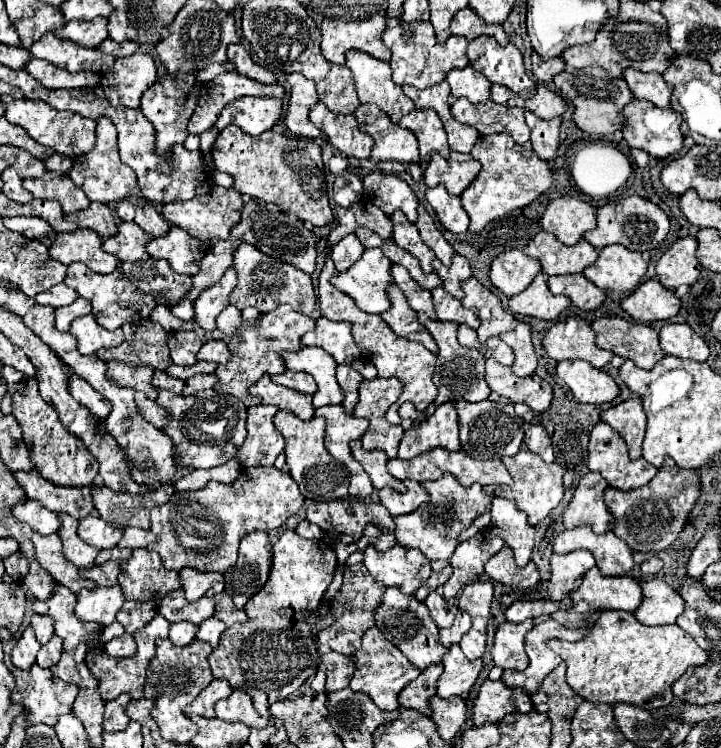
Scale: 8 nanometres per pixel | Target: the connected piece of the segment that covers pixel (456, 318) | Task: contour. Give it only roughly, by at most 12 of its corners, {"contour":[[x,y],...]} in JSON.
{"contour":[[443,288],[431,290],[437,318],[479,328],[475,312],[467,310]]}

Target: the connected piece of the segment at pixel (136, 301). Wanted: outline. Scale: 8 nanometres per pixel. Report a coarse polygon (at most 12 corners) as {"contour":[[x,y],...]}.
{"contour":[[83,262],[65,284],[93,304],[107,330],[147,318],[157,306],[119,270],[97,274]]}

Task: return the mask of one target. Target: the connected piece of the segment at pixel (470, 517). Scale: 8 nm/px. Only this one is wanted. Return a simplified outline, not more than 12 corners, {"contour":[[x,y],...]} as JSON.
{"contour":[[451,474],[425,482],[429,502],[393,518],[401,546],[449,560],[493,496]]}

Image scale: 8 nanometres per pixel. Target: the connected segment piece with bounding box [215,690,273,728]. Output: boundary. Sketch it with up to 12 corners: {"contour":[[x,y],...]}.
{"contour":[[233,690],[215,704],[215,714],[225,722],[267,728],[271,718],[261,718],[251,696]]}

